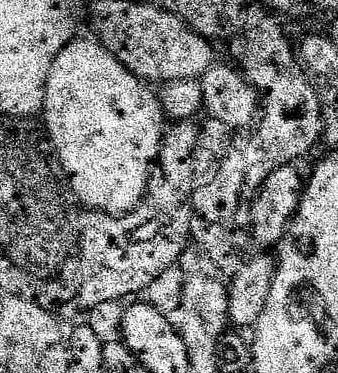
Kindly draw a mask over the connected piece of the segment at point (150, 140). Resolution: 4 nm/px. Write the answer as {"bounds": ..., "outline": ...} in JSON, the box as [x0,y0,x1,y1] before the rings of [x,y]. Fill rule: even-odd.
{"bounds":[46,45,164,212],"outline":[[[69,45],[52,61],[51,73],[47,79],[50,93],[46,121],[54,152],[61,152],[62,161],[66,170],[72,174],[78,195],[86,202],[93,203],[94,207],[105,208],[105,212],[117,212],[133,207],[135,200],[147,198],[146,189],[151,186],[150,171],[159,162],[164,115],[159,104],[153,103],[141,91],[143,88],[139,80],[119,66],[113,58],[102,55],[97,55],[86,47]]]}

